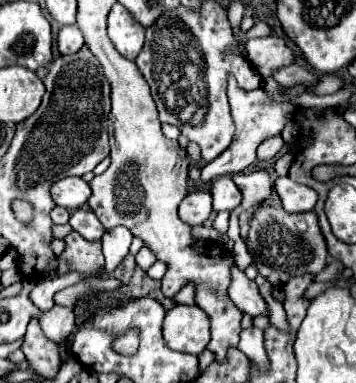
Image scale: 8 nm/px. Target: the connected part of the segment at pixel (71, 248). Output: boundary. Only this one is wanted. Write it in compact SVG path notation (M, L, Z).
M72 232L64 238L66 250L64 254L56 256L48 265L45 273L39 276L40 280L53 280L56 276L62 276L70 270L76 272L86 272L94 274L104 266L104 256L102 256L102 244L100 242L90 242L78 232Z

